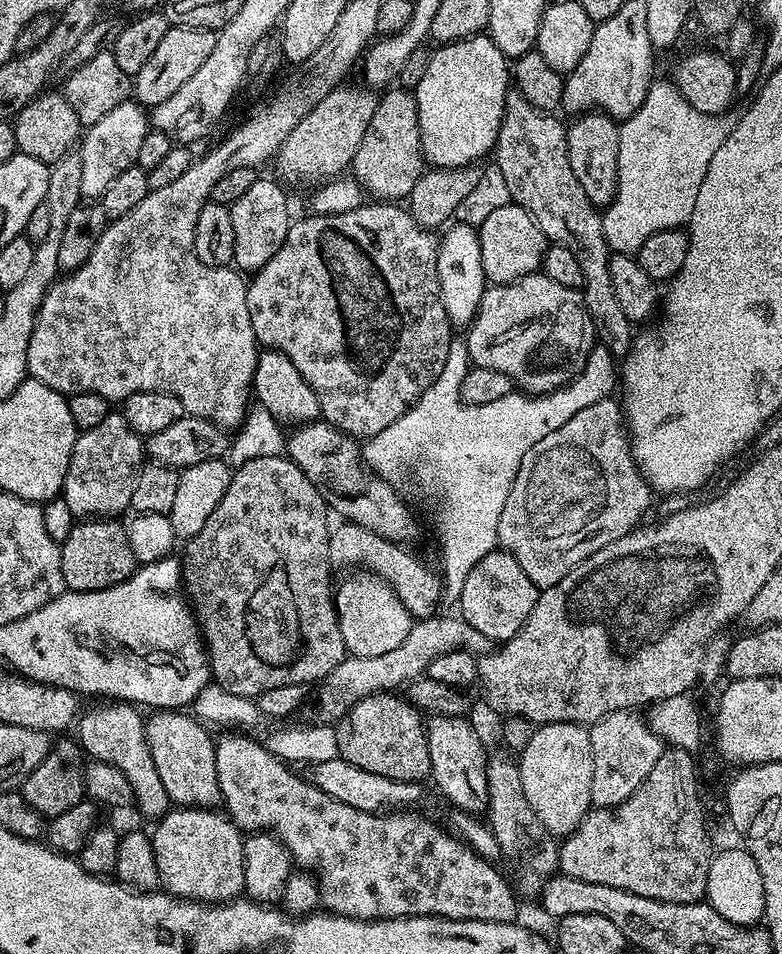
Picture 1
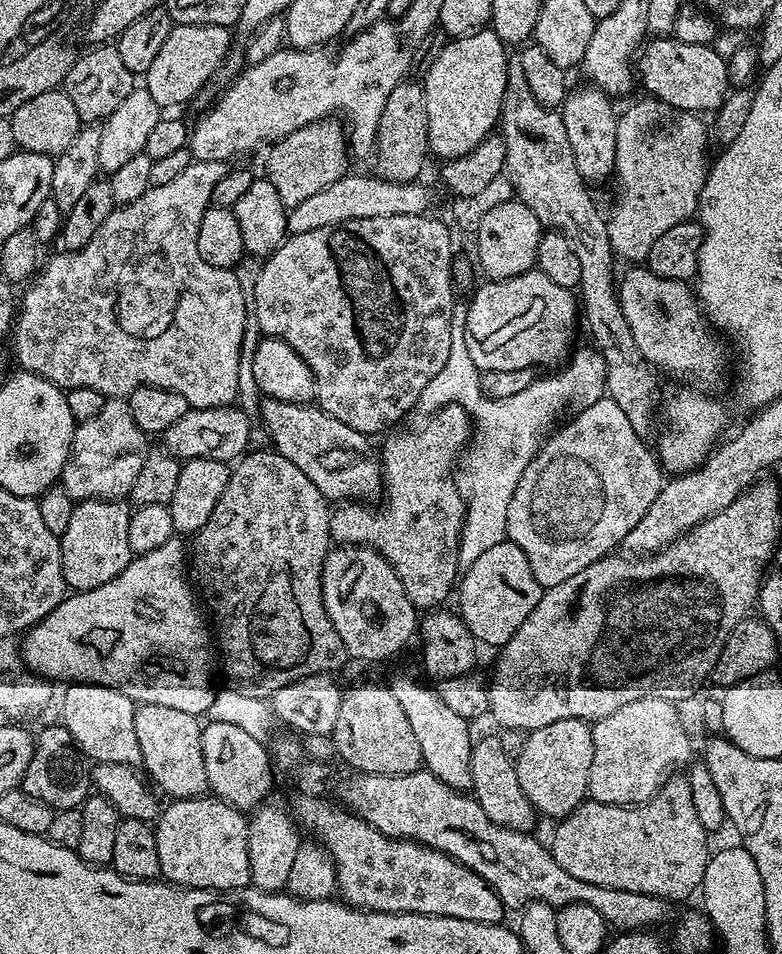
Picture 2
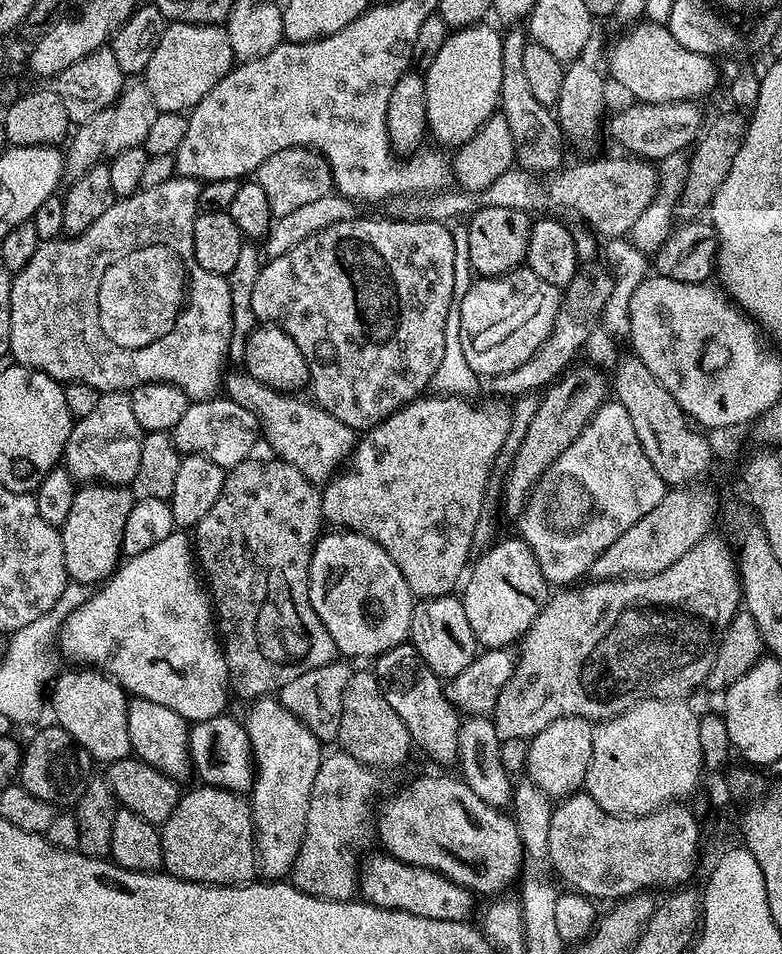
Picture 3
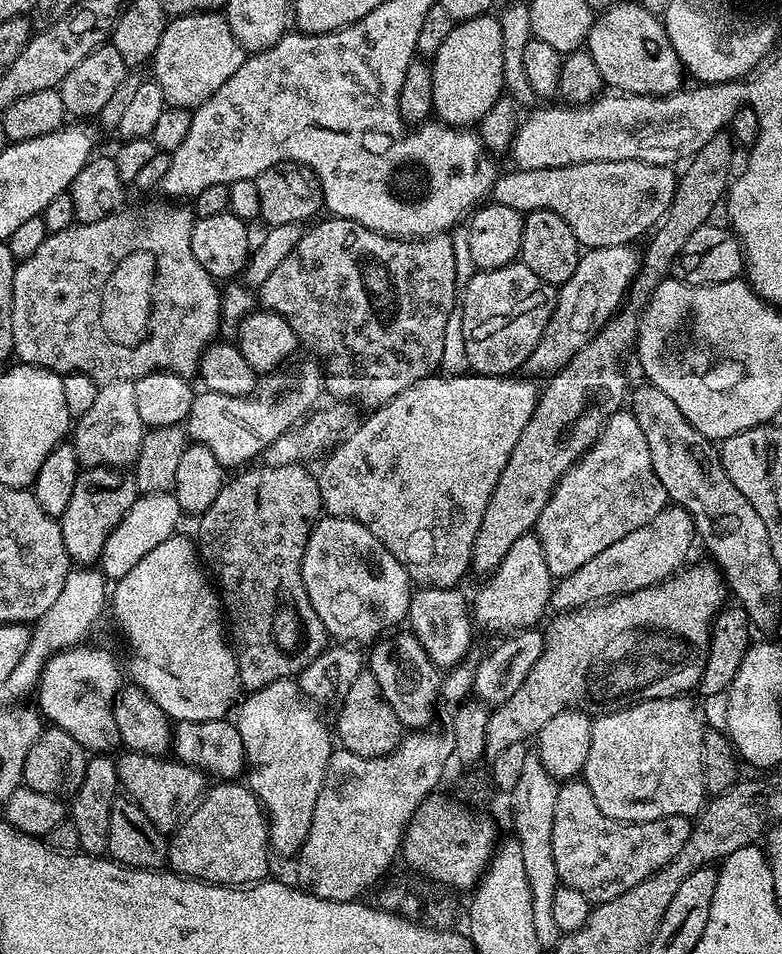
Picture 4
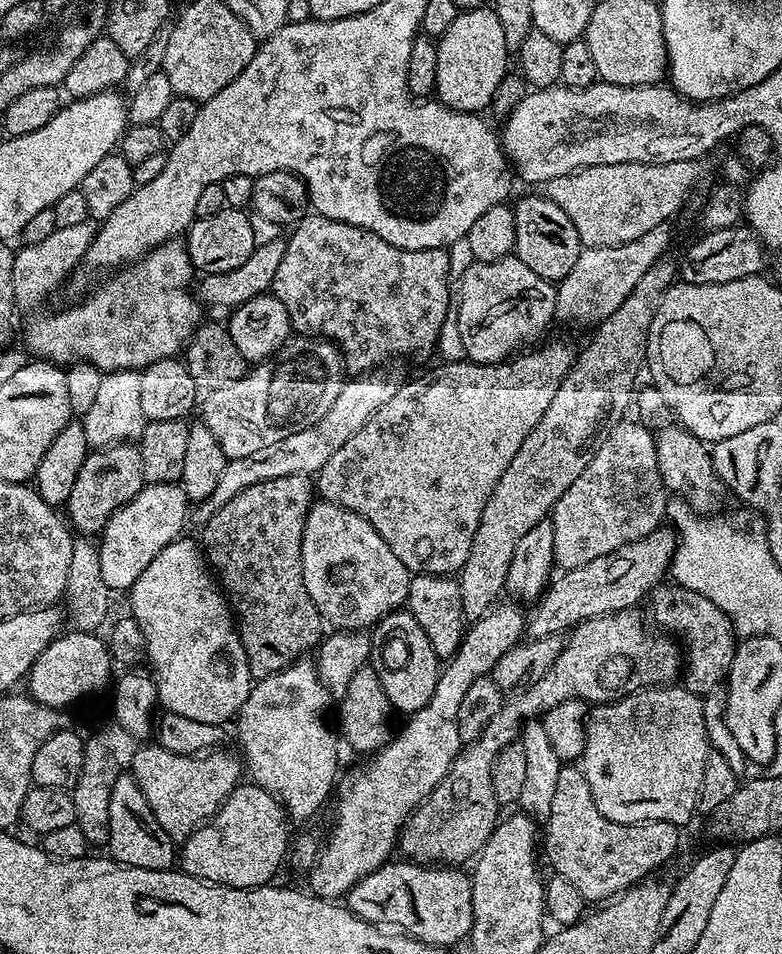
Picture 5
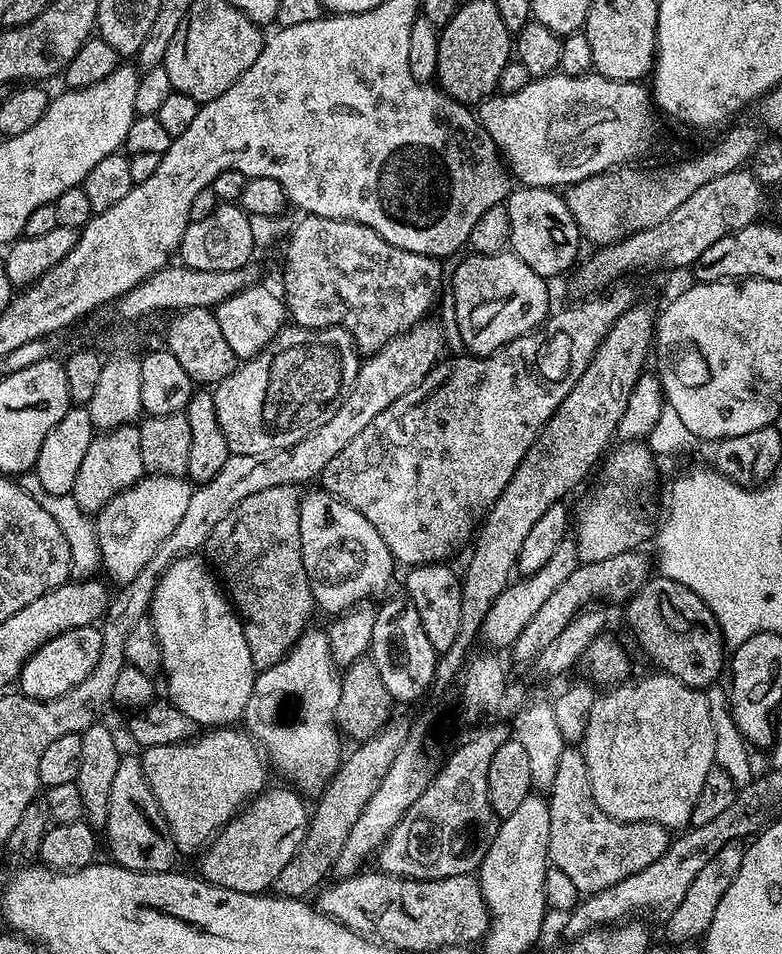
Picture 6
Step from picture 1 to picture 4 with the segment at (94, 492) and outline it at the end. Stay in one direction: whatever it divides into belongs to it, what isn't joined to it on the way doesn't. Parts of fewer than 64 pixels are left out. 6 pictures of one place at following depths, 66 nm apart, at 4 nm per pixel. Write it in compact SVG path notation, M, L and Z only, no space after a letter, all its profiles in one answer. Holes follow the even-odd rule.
M115 380L100 384L94 407L75 421L70 443L84 468L127 469L136 463L145 431L134 399L133 381Z

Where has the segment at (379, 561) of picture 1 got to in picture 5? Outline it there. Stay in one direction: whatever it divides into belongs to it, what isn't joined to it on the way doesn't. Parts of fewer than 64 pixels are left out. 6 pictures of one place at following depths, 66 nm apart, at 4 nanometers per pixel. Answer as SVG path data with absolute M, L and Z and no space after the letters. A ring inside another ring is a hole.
M552 340L549 344L542 345L541 348L535 348L521 351L503 360L500 364L475 364L474 361L467 358L444 362L439 365L441 368L432 368L425 376L420 376L417 380L410 381L409 384L401 383L396 389L394 398L390 398L386 406L378 409L370 418L370 422L366 422L366 426L362 426L362 430L358 430L358 434L354 434L354 438L350 438L350 442L346 442L342 450L336 451L331 456L330 462L326 462L326 466L322 466L322 470L314 480L319 495L321 492L324 495L321 497L327 503L337 504L366 518L366 522L370 522L370 526L374 526L374 530L382 534L382 542L386 542L386 546L394 550L394 558L398 558L398 562L402 562L402 566L406 566L409 573L426 576L452 576L459 573L467 558L470 557L470 546L473 545L474 534L478 530L487 500L493 494L499 479L506 472L510 460L514 458L514 454L518 453L523 439L530 434L534 426L537 426L542 414L549 409L559 384L566 378L567 372L572 368L578 355L577 346L575 347L568 340Z

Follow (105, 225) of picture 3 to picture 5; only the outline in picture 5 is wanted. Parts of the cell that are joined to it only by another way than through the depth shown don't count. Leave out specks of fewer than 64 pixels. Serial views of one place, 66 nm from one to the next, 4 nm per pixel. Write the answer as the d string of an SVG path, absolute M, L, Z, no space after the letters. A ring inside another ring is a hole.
M91 223L82 226L56 228L50 238L37 244L24 244L14 258L14 298L16 308L36 308L83 261L88 245L92 243L94 228ZM180 238L168 240L149 250L143 258L109 276L112 277L101 288L94 289L81 304L72 304L49 316L34 317L24 328L23 347L40 362L61 366L92 364L103 373L121 372L127 368L143 370L159 360L179 357L192 333L202 323L202 304L190 291L194 269L188 257L187 243Z

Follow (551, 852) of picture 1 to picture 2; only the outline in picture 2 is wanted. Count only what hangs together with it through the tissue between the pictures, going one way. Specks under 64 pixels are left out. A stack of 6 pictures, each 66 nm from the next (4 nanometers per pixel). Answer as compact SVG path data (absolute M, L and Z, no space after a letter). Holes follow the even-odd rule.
M499 735L484 736L475 741L470 754L470 772L472 774L471 795L486 810L486 818L490 822L498 822L498 826L506 826L510 830L531 833L538 821L538 813L531 802L522 794L522 786L518 786L516 761L506 754L500 744Z

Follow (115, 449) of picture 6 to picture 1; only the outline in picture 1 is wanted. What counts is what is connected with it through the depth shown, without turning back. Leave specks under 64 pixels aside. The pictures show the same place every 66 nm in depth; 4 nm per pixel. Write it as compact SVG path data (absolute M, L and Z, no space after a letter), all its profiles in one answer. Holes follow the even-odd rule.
M84 518L70 530L60 545L62 578L69 592L97 592L130 578L138 567L134 550L130 550L128 530L116 518Z

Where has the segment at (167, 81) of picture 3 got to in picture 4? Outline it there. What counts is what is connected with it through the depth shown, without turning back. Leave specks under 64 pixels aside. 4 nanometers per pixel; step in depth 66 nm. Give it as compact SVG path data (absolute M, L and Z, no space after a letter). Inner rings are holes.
M216 10L191 12L189 16L174 16L169 19L166 30L162 34L162 42L158 42L158 50L150 61L150 69L152 68L151 75L156 84L162 86L165 105L195 110L212 97L214 90L218 90L222 82L226 82L226 78L237 72L238 66L242 66L245 59L246 51L230 30L224 14Z

